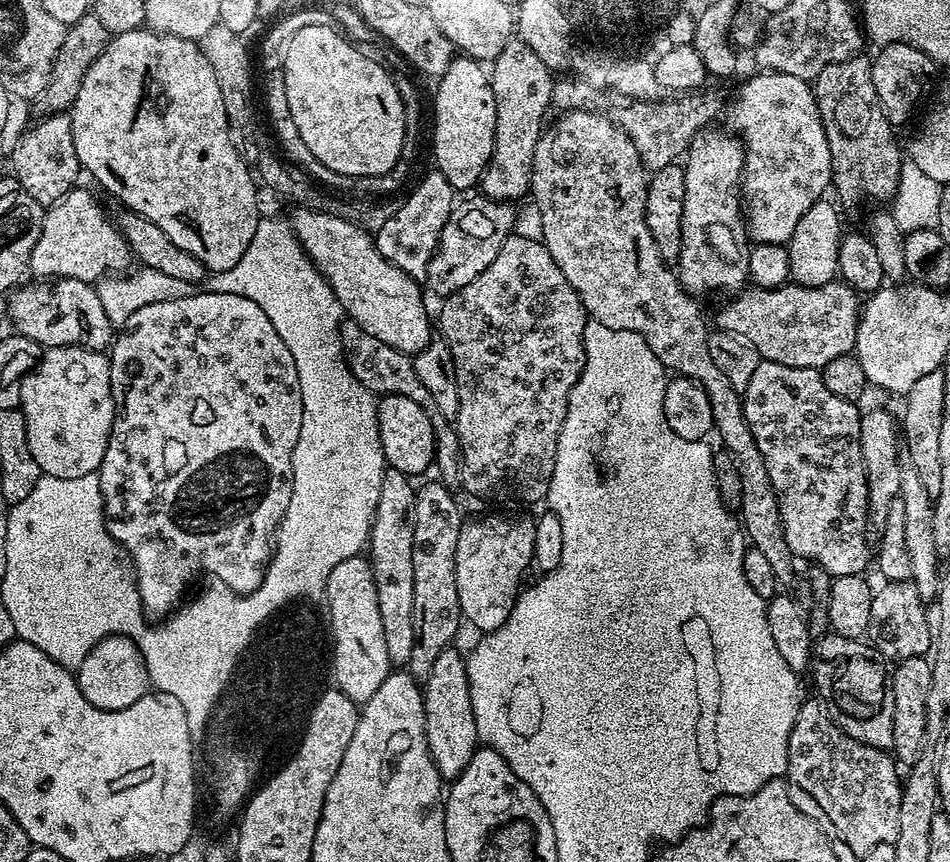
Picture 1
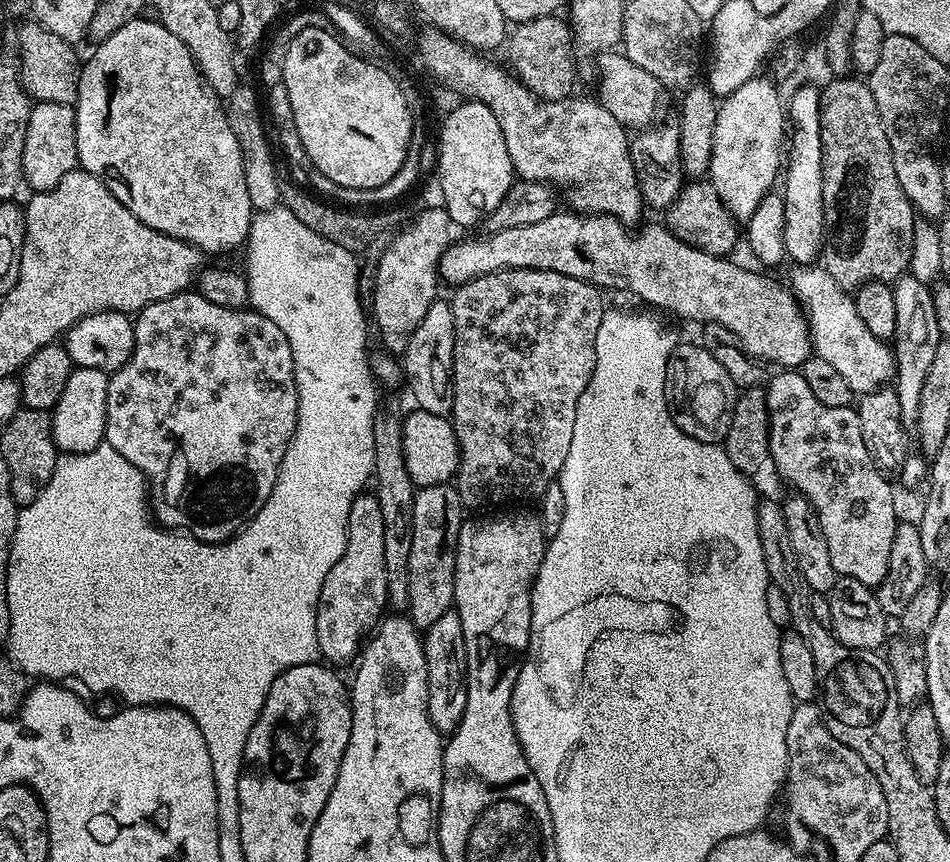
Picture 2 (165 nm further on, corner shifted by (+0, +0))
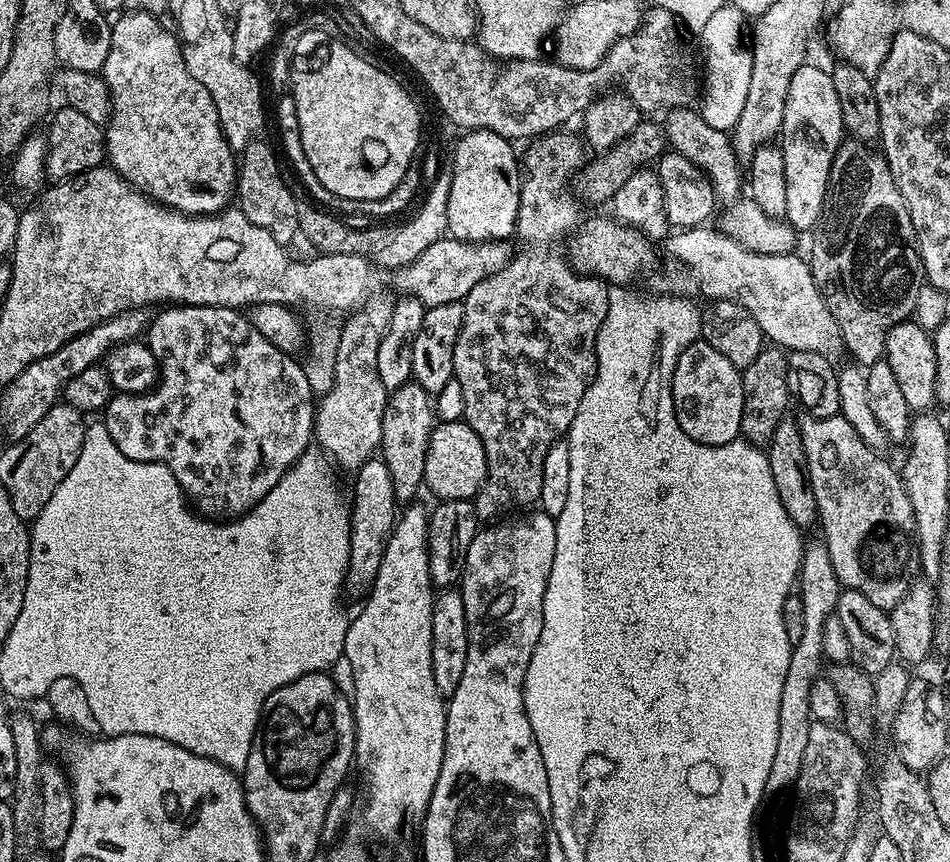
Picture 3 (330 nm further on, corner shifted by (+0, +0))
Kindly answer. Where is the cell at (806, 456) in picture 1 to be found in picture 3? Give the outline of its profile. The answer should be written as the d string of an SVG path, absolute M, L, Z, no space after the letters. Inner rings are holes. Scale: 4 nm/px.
M805 415L803 419L799 425L802 450L808 463L808 481L817 500L818 524L824 527L822 543L829 550L834 574L844 588L856 588L858 594L866 594L874 606L890 610L908 593L909 577L900 576L900 571L908 564L908 551L911 553L914 548L910 539L914 532L911 502L901 473L882 460L877 449L862 442L858 430L854 430L844 416L814 418Z

